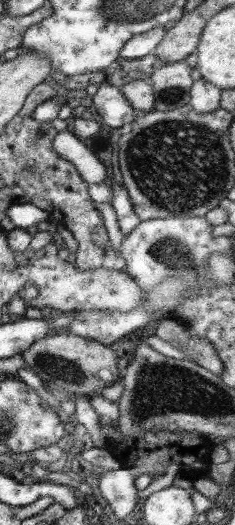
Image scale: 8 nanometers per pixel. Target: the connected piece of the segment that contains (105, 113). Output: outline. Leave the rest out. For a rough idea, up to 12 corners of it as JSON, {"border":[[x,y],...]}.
{"border":[[99,84],[93,103],[103,123],[128,127],[135,108],[120,88]]}

